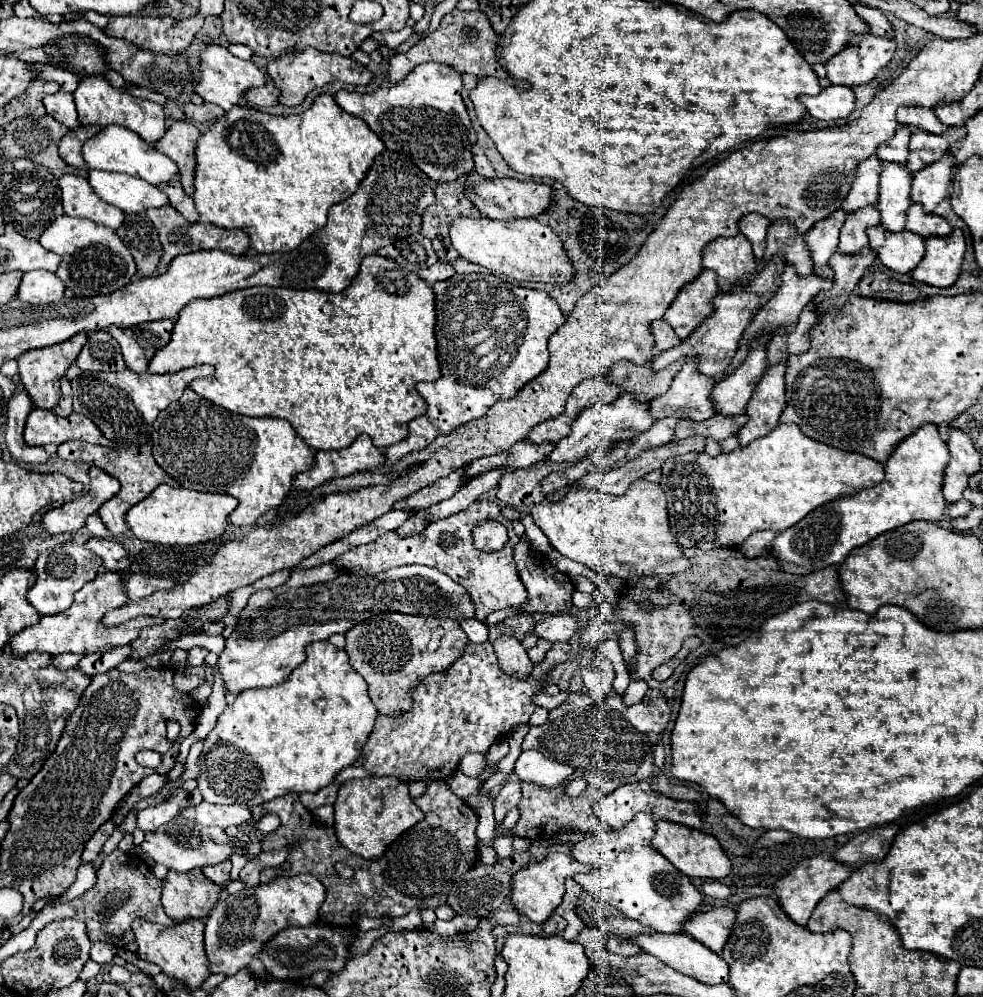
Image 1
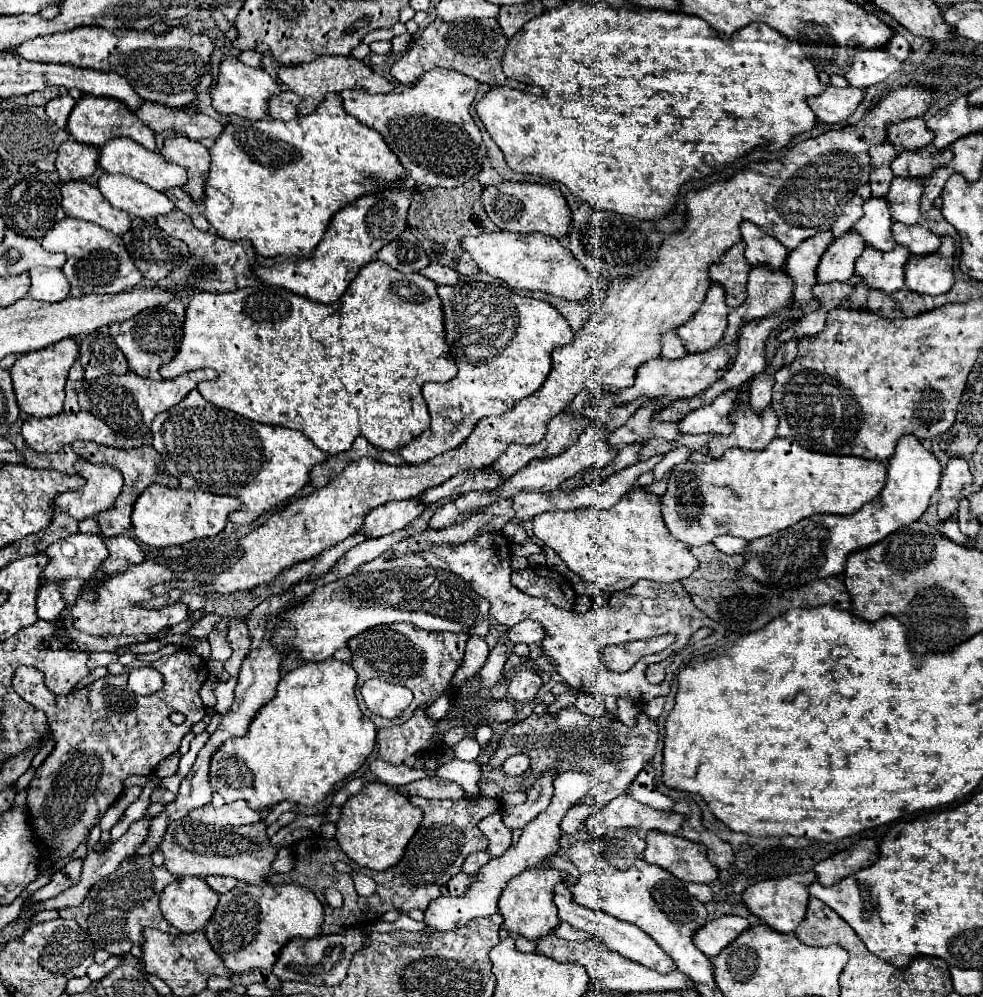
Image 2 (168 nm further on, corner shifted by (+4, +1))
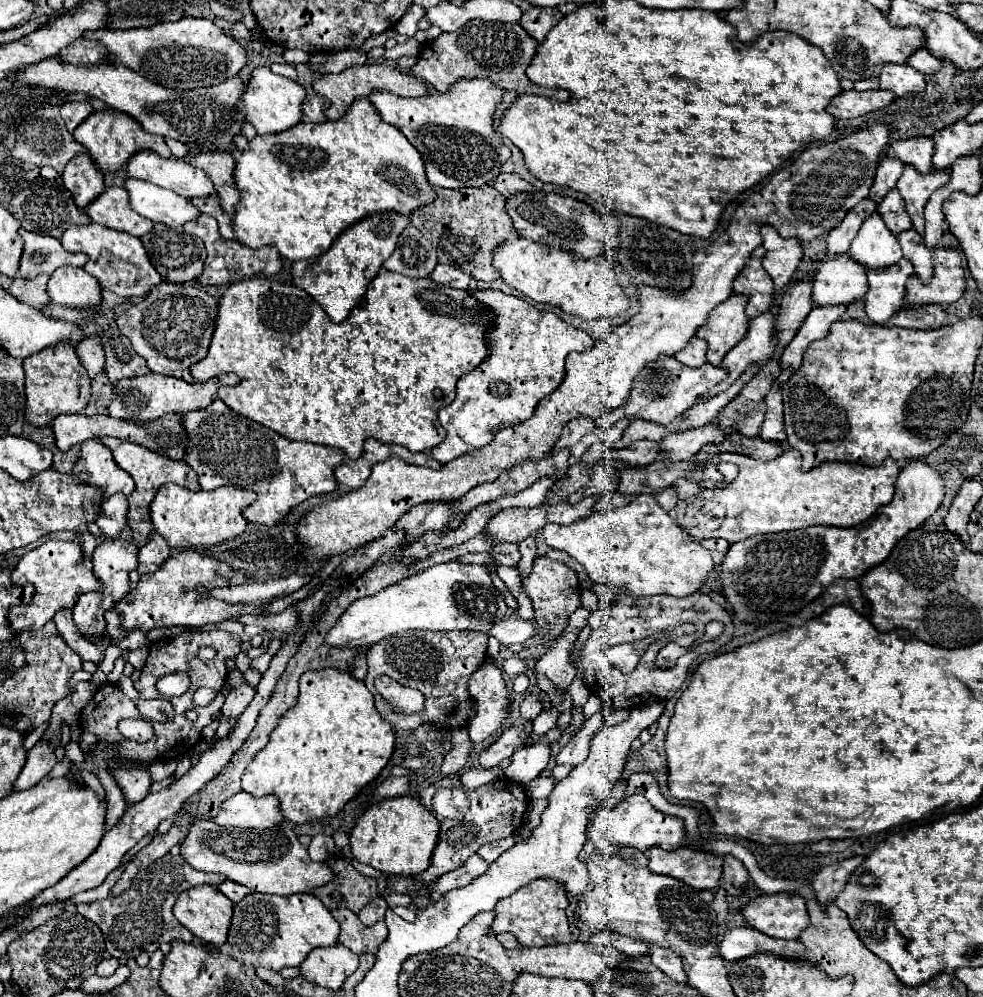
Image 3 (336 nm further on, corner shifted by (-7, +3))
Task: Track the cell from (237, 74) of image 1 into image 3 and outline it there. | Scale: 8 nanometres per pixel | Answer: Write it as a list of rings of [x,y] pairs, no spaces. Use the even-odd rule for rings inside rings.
[[[261,66],[261,68],[253,70],[253,76],[247,84],[243,102],[239,102],[239,108],[245,110],[247,120],[255,126],[255,130],[259,134],[279,134],[279,132],[285,132],[285,130],[297,126],[299,122],[303,122],[301,104],[305,100],[307,100],[307,92],[301,84],[297,84],[295,80],[277,76],[269,68]]]

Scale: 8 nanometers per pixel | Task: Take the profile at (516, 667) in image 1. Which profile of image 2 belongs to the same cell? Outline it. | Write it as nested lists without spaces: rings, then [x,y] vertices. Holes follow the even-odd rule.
[[[520,668],[512,678],[508,686],[508,694],[518,700],[518,702],[532,702],[534,696],[538,694],[542,686],[542,678],[530,670],[530,668]]]

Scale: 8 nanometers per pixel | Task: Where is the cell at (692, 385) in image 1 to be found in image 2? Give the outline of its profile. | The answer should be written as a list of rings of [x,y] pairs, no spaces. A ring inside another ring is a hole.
[[[652,402],[648,406],[642,406],[640,410],[636,410],[630,420],[620,426],[618,430],[614,430],[610,434],[608,444],[612,444],[616,450],[624,448],[626,444],[632,442],[646,442],[650,438],[664,438],[668,442],[672,442],[680,432],[678,432],[678,424],[680,422],[664,422],[664,420],[654,420],[654,414],[658,414],[660,408],[656,408]]]

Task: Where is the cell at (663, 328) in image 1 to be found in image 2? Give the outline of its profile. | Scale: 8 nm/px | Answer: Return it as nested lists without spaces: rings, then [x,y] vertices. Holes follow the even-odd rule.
[[[674,330],[664,332],[662,334],[662,356],[670,358],[670,360],[676,360],[676,358],[680,358],[684,354],[686,354],[686,350],[680,344],[680,338],[676,336],[676,332]]]

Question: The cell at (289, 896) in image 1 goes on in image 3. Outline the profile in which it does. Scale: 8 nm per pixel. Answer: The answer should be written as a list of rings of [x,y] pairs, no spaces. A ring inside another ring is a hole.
[[[253,892],[245,896],[239,904],[235,904],[227,944],[231,946],[231,956],[235,960],[249,966],[265,966],[279,972],[289,966],[299,966],[313,948],[335,946],[337,938],[339,938],[339,922],[331,916],[331,912],[323,906],[323,902],[313,894],[293,894],[289,898],[275,898],[271,894]]]

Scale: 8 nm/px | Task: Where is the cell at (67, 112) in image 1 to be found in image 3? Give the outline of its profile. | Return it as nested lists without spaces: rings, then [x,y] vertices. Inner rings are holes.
[[[67,102],[61,106],[61,116],[69,132],[73,132],[91,114],[93,114],[93,108],[89,102]]]

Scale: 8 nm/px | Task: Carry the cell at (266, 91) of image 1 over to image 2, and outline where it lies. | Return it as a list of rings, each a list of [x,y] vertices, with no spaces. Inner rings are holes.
[[[290,90],[278,92],[274,96],[268,98],[268,108],[270,108],[270,116],[276,120],[294,120],[298,110],[296,106],[300,104],[300,96],[296,96]]]

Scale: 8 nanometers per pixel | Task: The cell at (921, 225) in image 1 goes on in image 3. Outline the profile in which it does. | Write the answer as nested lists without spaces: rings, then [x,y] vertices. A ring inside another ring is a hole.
[[[913,228],[905,230],[903,234],[897,236],[901,250],[903,250],[903,258],[907,258],[913,264],[913,274],[921,280],[921,282],[929,282],[933,278],[933,250],[923,246],[923,236],[917,234]]]

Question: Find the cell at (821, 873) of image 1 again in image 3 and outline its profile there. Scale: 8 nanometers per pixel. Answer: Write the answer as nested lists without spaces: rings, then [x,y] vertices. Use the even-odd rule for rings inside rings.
[[[793,892],[757,896],[743,906],[741,914],[747,926],[771,938],[799,938],[799,934],[809,926],[805,900],[797,898]]]

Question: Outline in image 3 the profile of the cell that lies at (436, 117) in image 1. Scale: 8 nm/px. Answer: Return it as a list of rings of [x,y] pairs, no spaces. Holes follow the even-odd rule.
[[[463,80],[455,82],[445,94],[431,94],[427,98],[399,98],[389,92],[371,94],[373,106],[387,124],[399,128],[407,140],[421,152],[425,160],[427,178],[441,188],[467,188],[493,184],[501,166],[511,158],[511,150],[493,130],[495,110],[501,104],[503,90],[491,80]]]

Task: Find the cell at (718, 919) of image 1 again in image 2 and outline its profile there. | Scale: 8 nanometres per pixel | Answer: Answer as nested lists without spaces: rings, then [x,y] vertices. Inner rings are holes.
[[[722,916],[718,920],[712,920],[698,928],[694,932],[694,944],[708,956],[718,956],[722,948],[726,948],[740,932],[744,932],[750,926],[748,918],[742,916]]]

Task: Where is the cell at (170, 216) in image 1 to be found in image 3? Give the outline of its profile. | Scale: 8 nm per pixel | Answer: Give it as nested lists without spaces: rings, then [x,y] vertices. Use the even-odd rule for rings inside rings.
[[[201,214],[197,220],[191,220],[183,226],[183,230],[187,234],[195,234],[203,240],[209,256],[205,260],[205,270],[199,278],[199,284],[201,286],[219,286],[219,284],[231,284],[235,280],[241,280],[241,278],[251,278],[255,274],[263,274],[263,276],[275,276],[281,272],[283,264],[281,264],[281,256],[275,248],[259,248],[259,250],[253,250],[253,248],[247,248],[243,244],[239,244],[237,240],[225,240],[219,230],[217,230],[217,222],[215,218],[207,216],[207,214]]]

